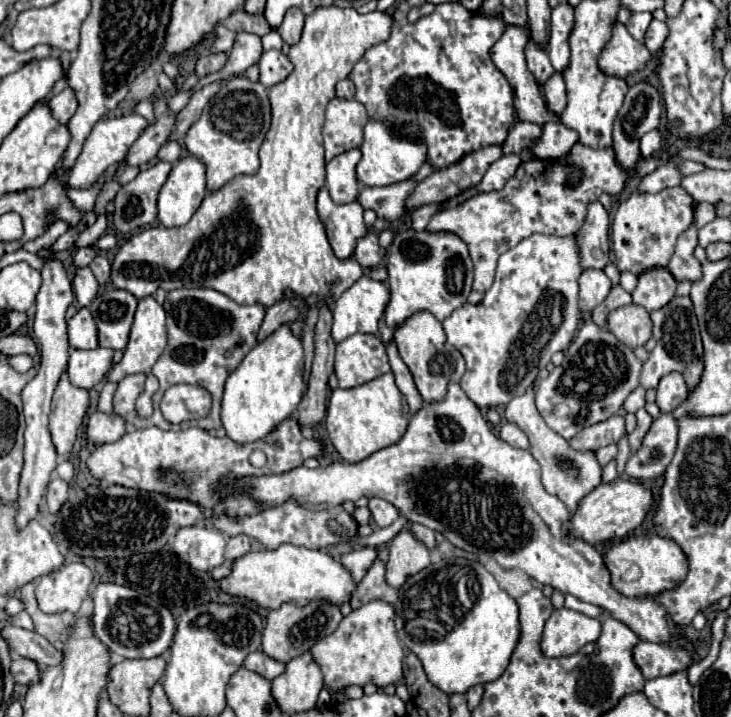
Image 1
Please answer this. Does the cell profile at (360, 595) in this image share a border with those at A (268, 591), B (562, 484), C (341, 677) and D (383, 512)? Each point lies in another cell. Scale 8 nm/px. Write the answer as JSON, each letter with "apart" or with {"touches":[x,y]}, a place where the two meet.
{"A":{"touches":[353,592]},"B":"apart","C":{"touches":[374,600]},"D":"apart"}

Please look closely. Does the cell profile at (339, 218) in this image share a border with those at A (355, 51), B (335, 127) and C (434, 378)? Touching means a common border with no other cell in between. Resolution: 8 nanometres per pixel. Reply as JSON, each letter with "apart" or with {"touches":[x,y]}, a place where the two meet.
{"A":{"touches":[324,228]},"B":"apart","C":"apart"}

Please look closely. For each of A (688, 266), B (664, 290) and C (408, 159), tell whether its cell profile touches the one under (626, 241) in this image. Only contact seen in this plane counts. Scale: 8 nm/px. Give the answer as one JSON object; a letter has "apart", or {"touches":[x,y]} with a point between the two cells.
{"A":{"touches":[676,242]},"B":{"touches":[650,268]},"C":"apart"}

